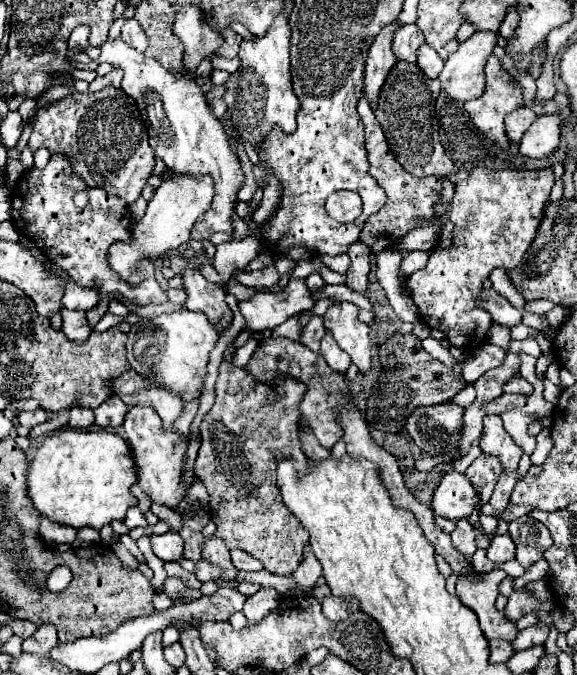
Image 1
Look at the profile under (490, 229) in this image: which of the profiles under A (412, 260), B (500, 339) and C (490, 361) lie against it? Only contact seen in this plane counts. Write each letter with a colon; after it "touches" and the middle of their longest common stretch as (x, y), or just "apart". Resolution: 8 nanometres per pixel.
A: touches (419, 269)
B: touches (488, 331)
C: touches (476, 347)

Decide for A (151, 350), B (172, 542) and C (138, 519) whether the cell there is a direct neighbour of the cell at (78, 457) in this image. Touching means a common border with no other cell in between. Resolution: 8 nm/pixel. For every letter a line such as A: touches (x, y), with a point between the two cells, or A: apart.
A: apart
B: apart
C: touches (127, 510)

